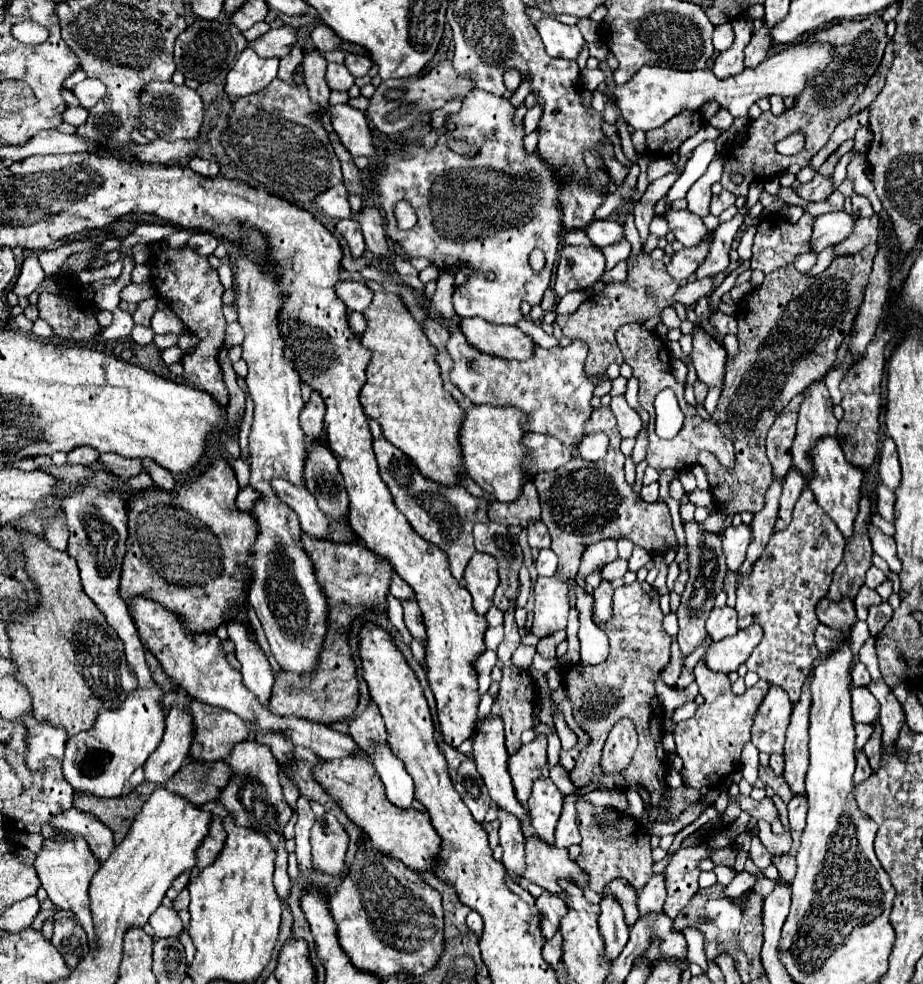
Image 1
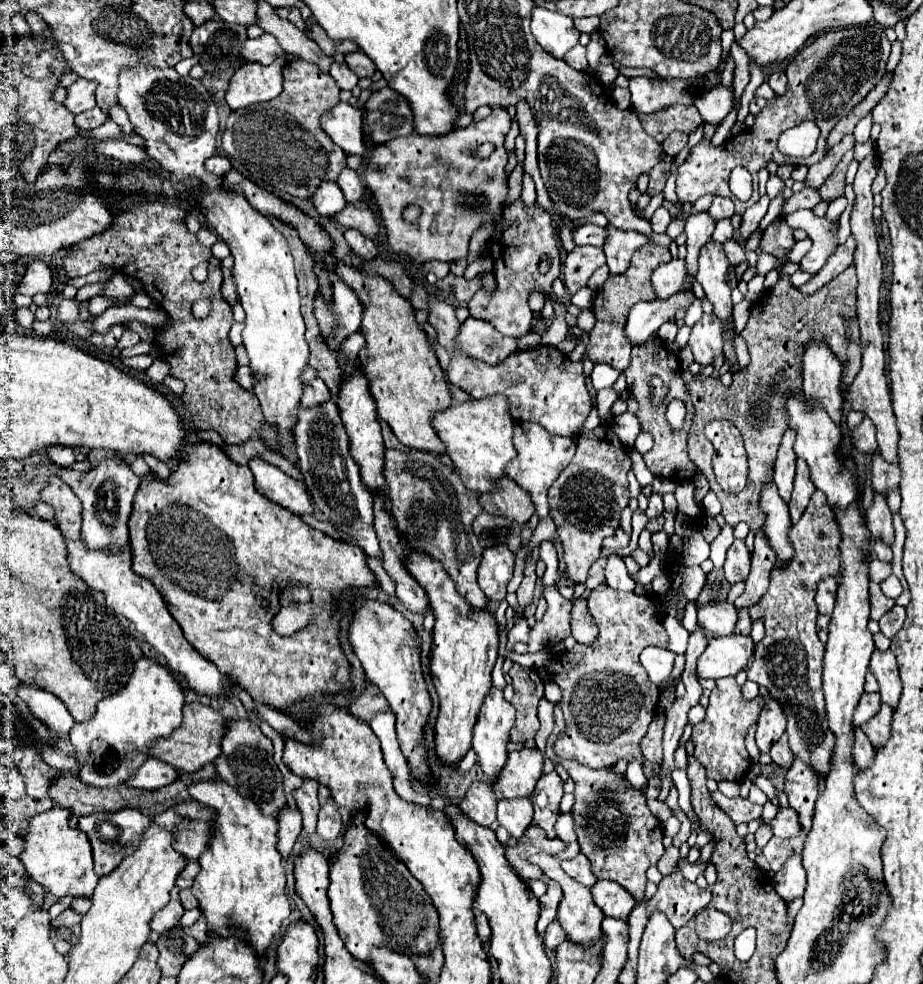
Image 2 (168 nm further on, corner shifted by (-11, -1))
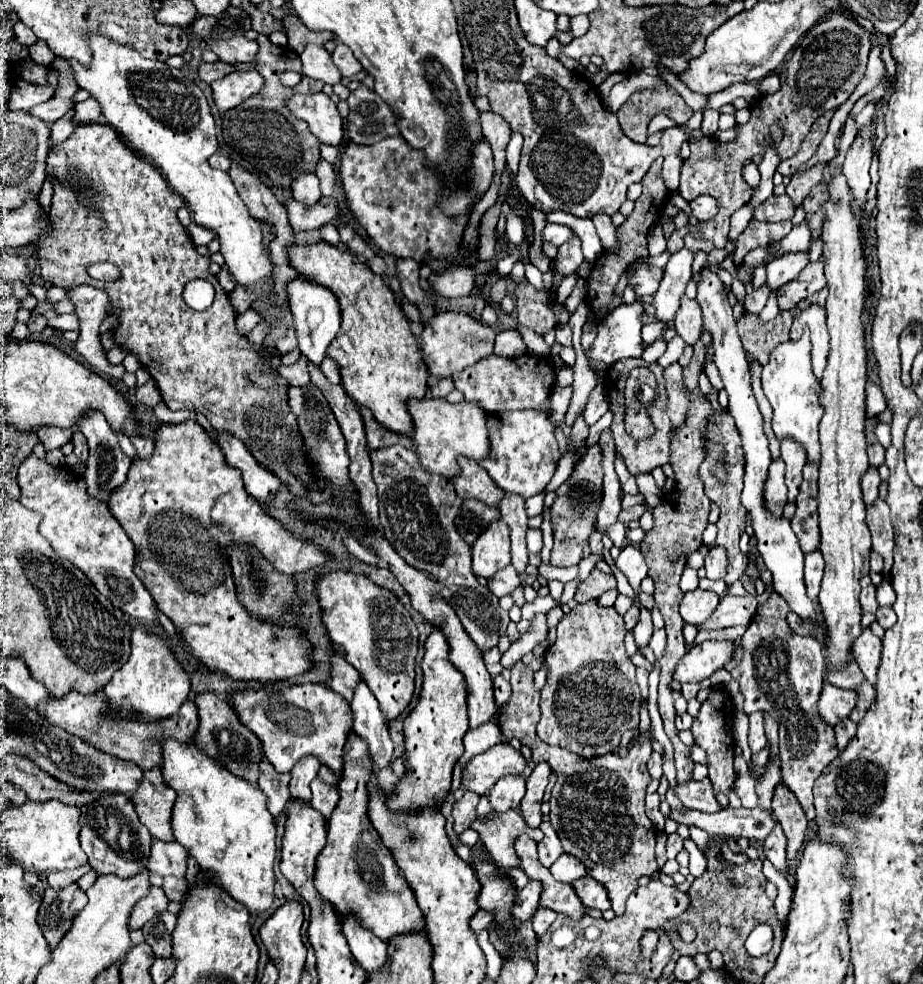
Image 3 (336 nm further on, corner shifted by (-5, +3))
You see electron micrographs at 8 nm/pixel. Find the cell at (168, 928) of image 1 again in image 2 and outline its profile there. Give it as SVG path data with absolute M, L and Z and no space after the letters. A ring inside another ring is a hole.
M170 901L160 913L156 913L156 917L152 919L150 927L152 927L152 931L166 933L166 931L170 931L170 929L180 925L182 915L184 915L184 907L180 905L180 901Z

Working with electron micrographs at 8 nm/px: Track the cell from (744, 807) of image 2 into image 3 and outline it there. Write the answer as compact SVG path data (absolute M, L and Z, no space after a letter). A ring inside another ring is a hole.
M708 779L678 783L674 787L674 793L680 799L680 803L688 809L698 809L704 813L720 811L720 805L716 803L716 797L712 793L712 785Z

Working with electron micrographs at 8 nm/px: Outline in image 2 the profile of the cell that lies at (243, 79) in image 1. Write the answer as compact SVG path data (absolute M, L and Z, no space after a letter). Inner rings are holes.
M282 57L270 65L244 63L230 79L230 87L226 91L226 101L230 109L242 109L252 103L270 101L278 97L284 83L284 65L286 59Z

